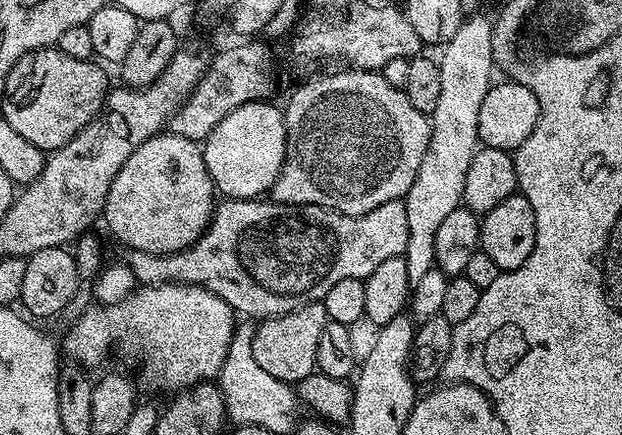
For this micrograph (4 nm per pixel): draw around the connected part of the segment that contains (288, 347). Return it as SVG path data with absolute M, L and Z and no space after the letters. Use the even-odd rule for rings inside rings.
M323 301L307 302L305 306L295 307L285 314L263 319L252 332L254 360L258 360L258 365L270 372L274 380L289 384L306 380L311 374L317 373L318 340L322 340L322 332L328 322Z

